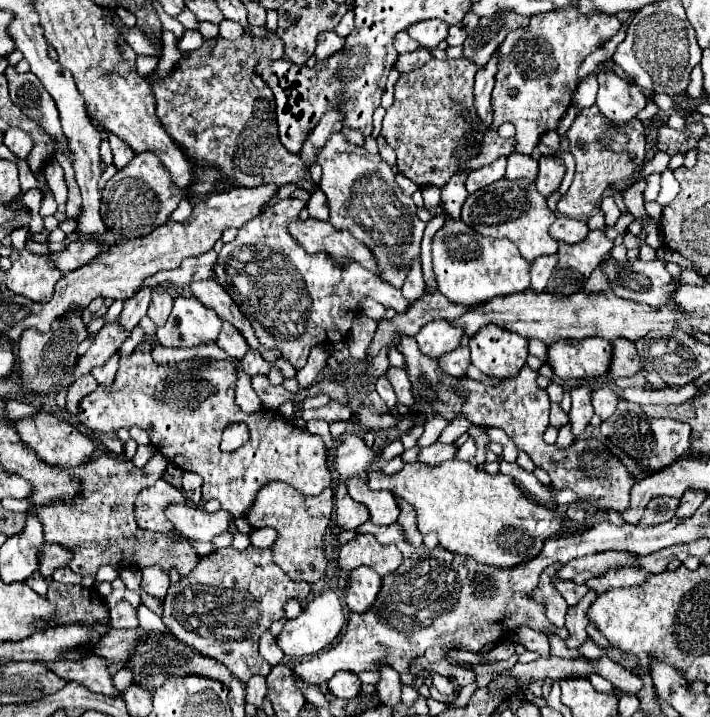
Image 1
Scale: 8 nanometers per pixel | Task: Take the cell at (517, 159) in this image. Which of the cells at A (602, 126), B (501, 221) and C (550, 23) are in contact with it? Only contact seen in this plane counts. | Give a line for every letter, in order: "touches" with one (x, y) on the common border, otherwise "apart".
A: apart
B: touches (519, 179)
C: touches (521, 152)

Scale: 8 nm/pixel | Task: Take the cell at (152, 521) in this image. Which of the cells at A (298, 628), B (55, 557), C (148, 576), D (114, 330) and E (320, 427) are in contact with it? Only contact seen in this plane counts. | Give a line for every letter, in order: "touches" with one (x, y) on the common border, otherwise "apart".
A: apart
B: apart
C: apart
D: apart
E: apart

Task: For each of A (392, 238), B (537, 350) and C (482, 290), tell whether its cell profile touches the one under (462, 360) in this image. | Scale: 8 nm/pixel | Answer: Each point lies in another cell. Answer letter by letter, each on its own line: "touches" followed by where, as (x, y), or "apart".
A: apart
B: apart
C: apart

